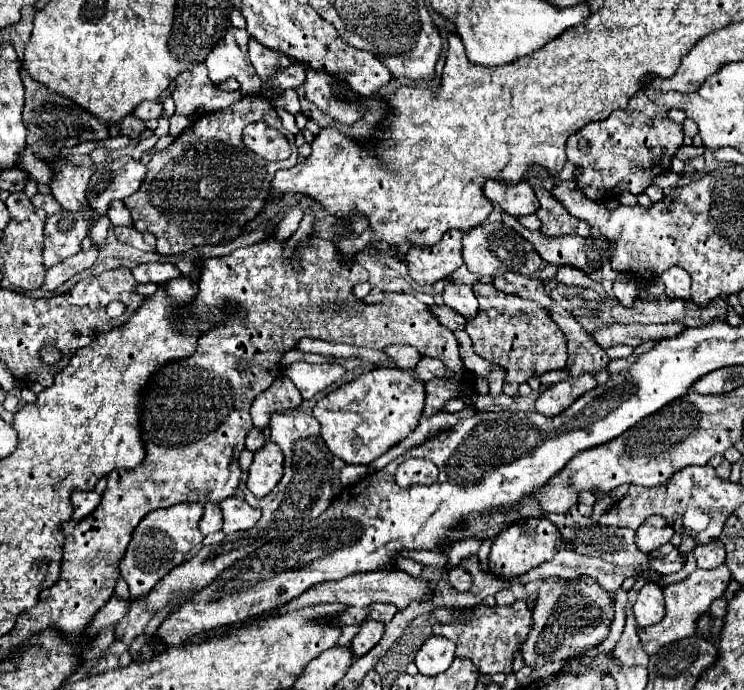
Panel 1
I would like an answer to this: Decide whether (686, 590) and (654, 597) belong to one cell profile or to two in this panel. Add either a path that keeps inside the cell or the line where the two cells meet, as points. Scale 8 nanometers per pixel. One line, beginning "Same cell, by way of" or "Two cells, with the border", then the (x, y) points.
Two cells, with the border (638, 627), (647, 628), (648, 626), (653, 626), (654, 624), (660, 622), (662, 618), (664, 618), (665, 596), (663, 589)

